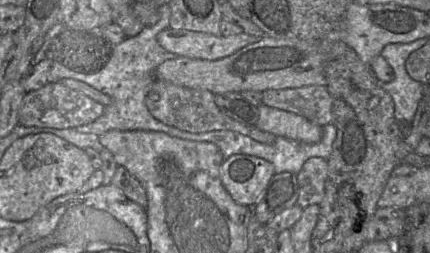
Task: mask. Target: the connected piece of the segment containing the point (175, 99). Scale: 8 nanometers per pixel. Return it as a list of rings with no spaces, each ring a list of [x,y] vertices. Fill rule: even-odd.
[[[155,80],[146,95],[146,106],[158,121],[190,133],[203,133],[215,130],[230,130],[266,144],[272,144],[276,138],[255,126],[245,126],[221,112],[214,101],[214,94],[205,89],[192,89],[168,81]]]

